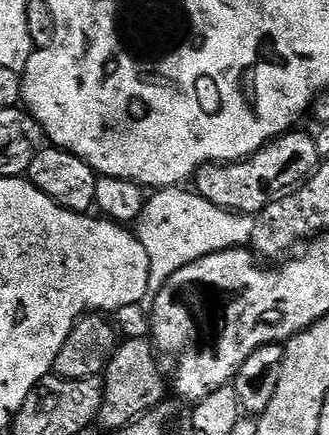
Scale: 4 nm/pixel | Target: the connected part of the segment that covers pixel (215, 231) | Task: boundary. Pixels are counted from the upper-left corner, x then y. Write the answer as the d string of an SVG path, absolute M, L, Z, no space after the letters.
M187 187L160 189L146 198L133 232L149 255L149 290L158 291L181 267L226 249L250 246L254 217L218 209L209 199Z

